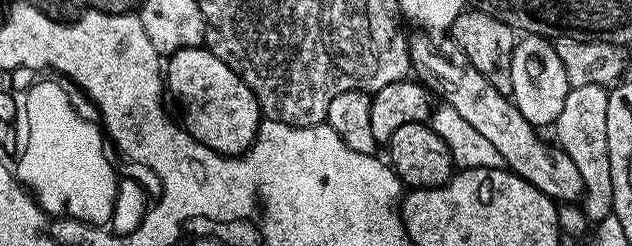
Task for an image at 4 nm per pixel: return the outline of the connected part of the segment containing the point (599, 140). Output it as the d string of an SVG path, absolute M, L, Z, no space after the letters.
M596 84L573 86L566 96L561 115L554 125L555 141L561 150L574 160L578 172L582 175L584 197L582 209L589 223L598 224L609 217L614 210L614 180L610 168L610 152L606 144L606 108L608 90Z

